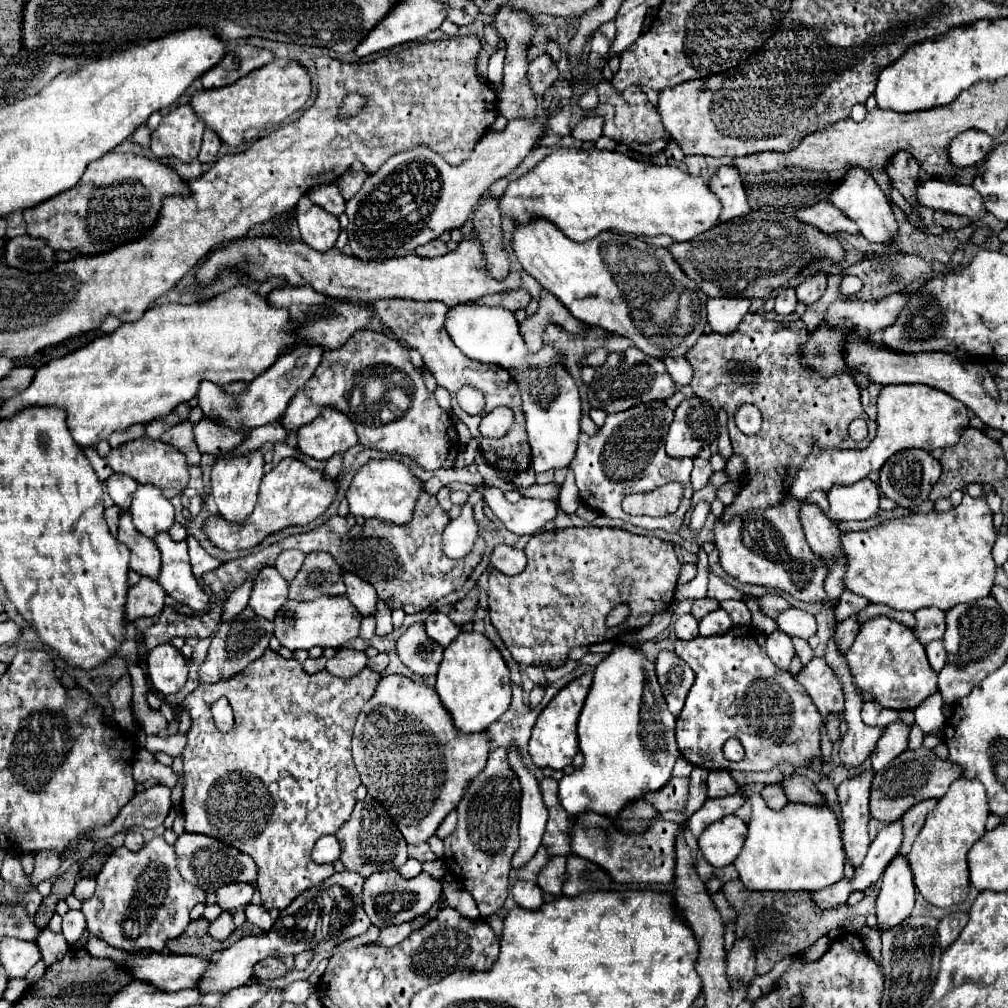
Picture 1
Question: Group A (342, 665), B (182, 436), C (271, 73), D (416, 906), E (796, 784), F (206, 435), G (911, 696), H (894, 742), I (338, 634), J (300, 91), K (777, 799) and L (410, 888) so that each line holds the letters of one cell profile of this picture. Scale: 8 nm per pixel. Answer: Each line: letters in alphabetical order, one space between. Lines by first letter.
A
B
C J
D L
E
F
G
H
I
K

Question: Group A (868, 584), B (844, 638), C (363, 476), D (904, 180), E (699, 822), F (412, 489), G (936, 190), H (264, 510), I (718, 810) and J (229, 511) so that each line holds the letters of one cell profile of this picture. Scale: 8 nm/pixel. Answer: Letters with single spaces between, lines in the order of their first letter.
A
B
C F
D
E I
G
H
J

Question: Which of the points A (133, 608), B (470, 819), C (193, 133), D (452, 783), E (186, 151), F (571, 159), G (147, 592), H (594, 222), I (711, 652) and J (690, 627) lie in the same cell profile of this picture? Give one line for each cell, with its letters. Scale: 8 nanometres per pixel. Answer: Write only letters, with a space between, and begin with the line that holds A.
A G
B
C E
D
F H
I
J

